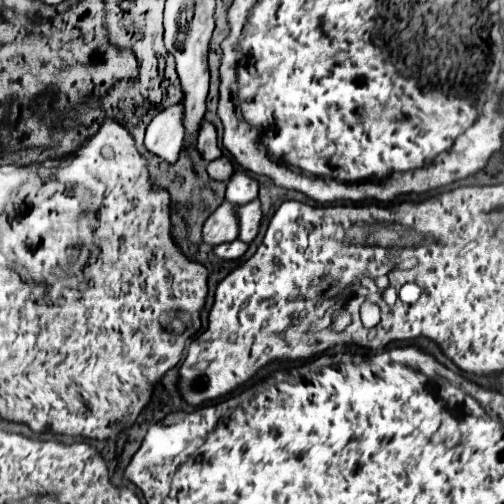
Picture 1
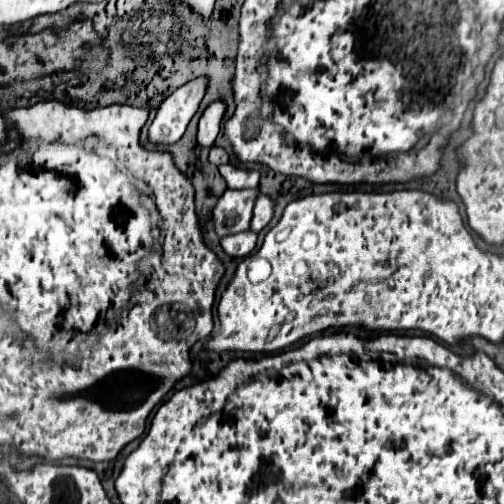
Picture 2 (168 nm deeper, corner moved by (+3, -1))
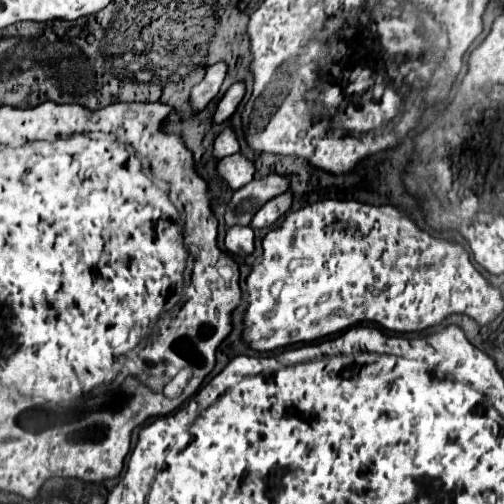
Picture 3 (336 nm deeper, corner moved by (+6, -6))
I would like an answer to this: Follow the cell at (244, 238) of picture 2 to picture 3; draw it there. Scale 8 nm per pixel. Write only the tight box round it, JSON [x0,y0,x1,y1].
[226,226,254,256]

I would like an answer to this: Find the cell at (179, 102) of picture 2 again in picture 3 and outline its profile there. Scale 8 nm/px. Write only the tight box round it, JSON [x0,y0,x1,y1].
[190,62,228,110]

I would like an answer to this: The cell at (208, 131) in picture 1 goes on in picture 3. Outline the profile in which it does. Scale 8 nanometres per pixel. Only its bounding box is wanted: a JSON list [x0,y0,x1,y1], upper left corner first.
[214,82,246,124]

